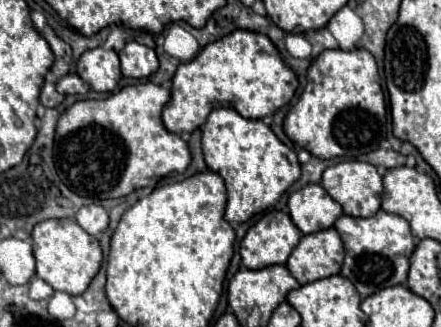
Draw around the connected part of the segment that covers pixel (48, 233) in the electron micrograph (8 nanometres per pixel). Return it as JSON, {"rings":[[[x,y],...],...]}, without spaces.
{"rings":[[[48,219],[38,223],[38,227],[32,231],[32,245],[36,257],[36,275],[52,289],[68,295],[84,293],[102,265],[102,249],[98,239],[88,235],[72,219]]]}

